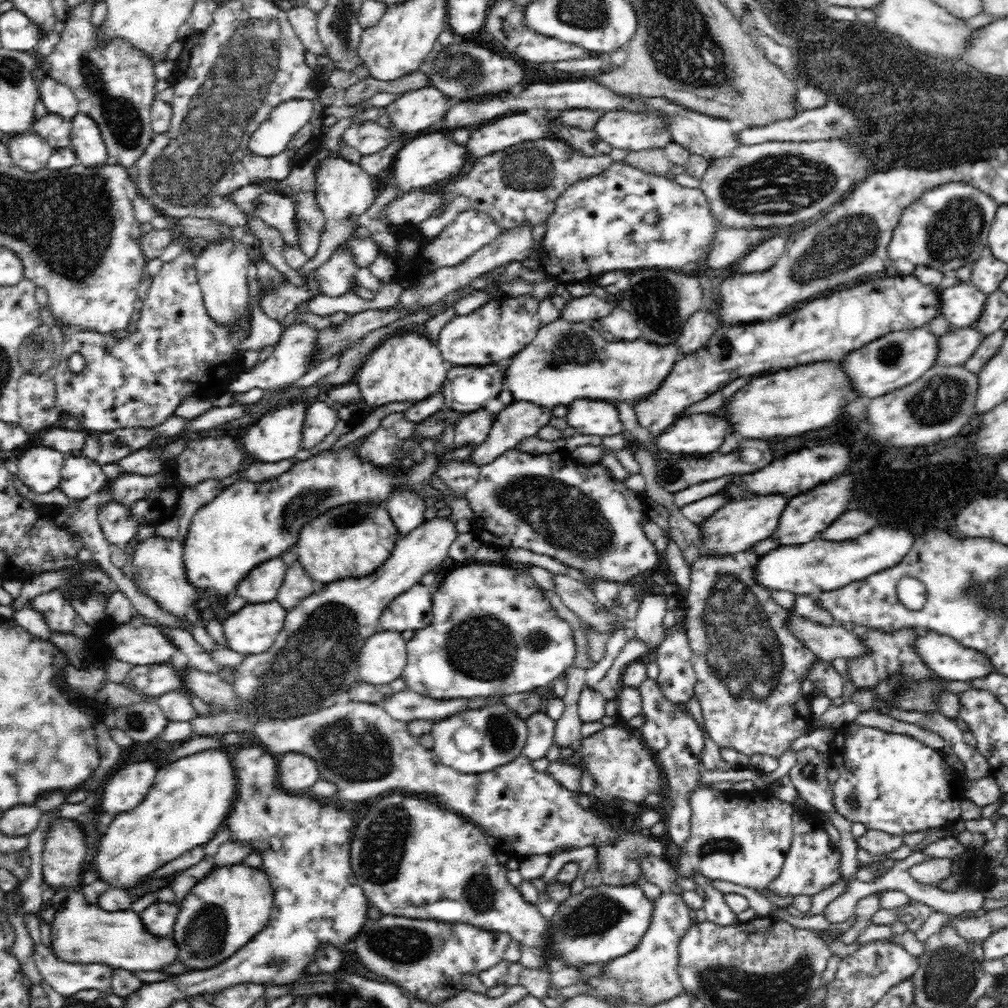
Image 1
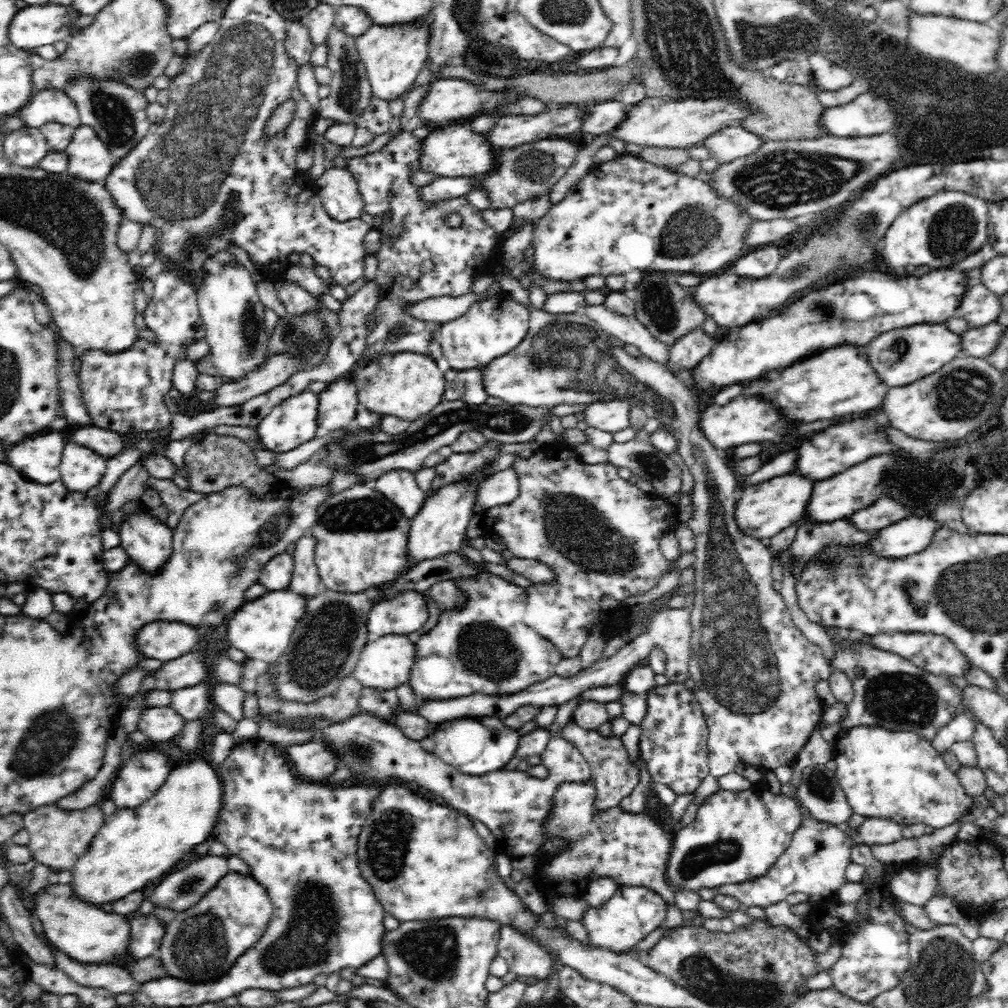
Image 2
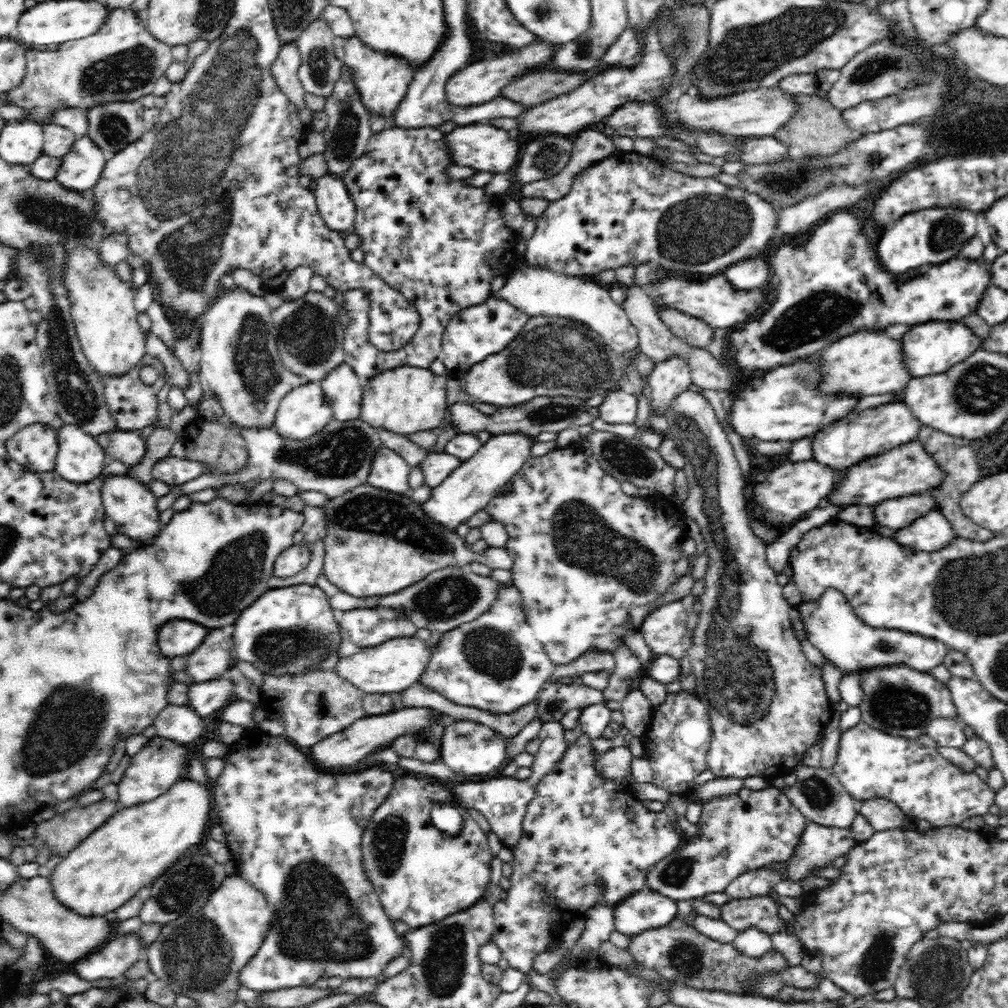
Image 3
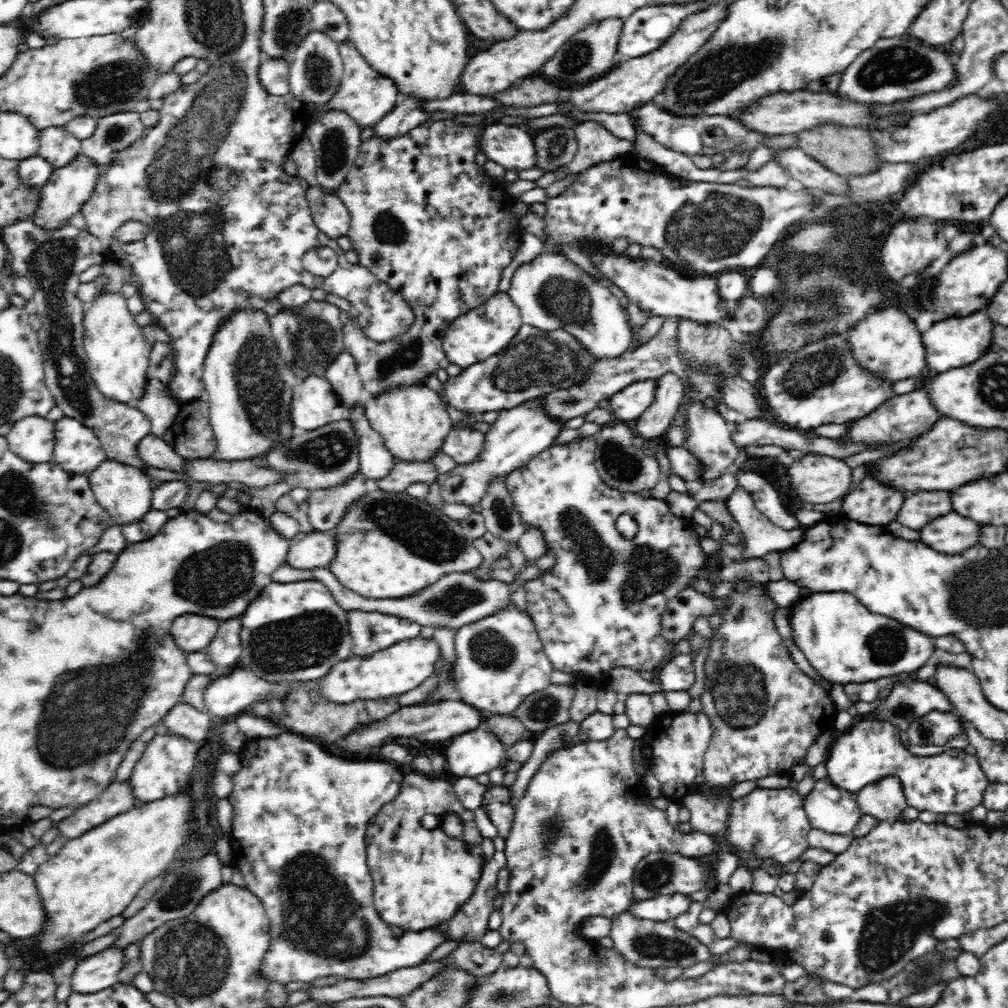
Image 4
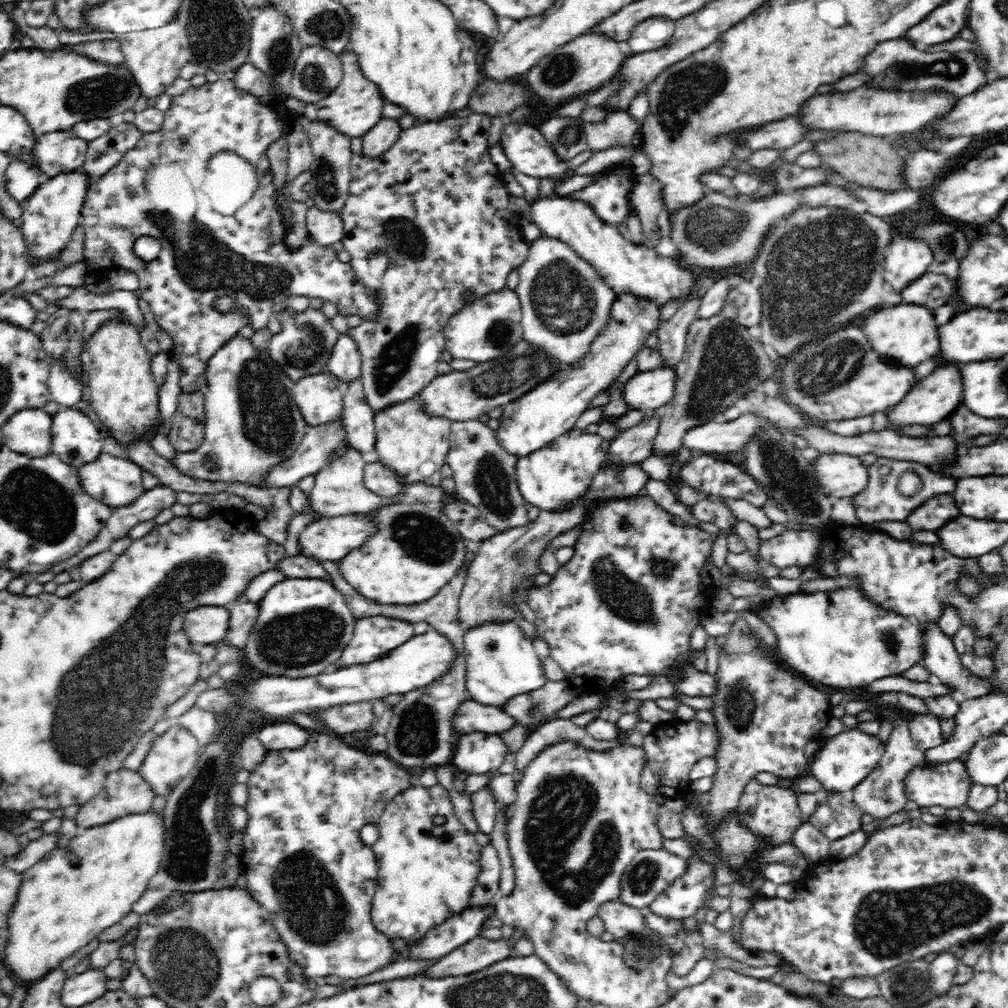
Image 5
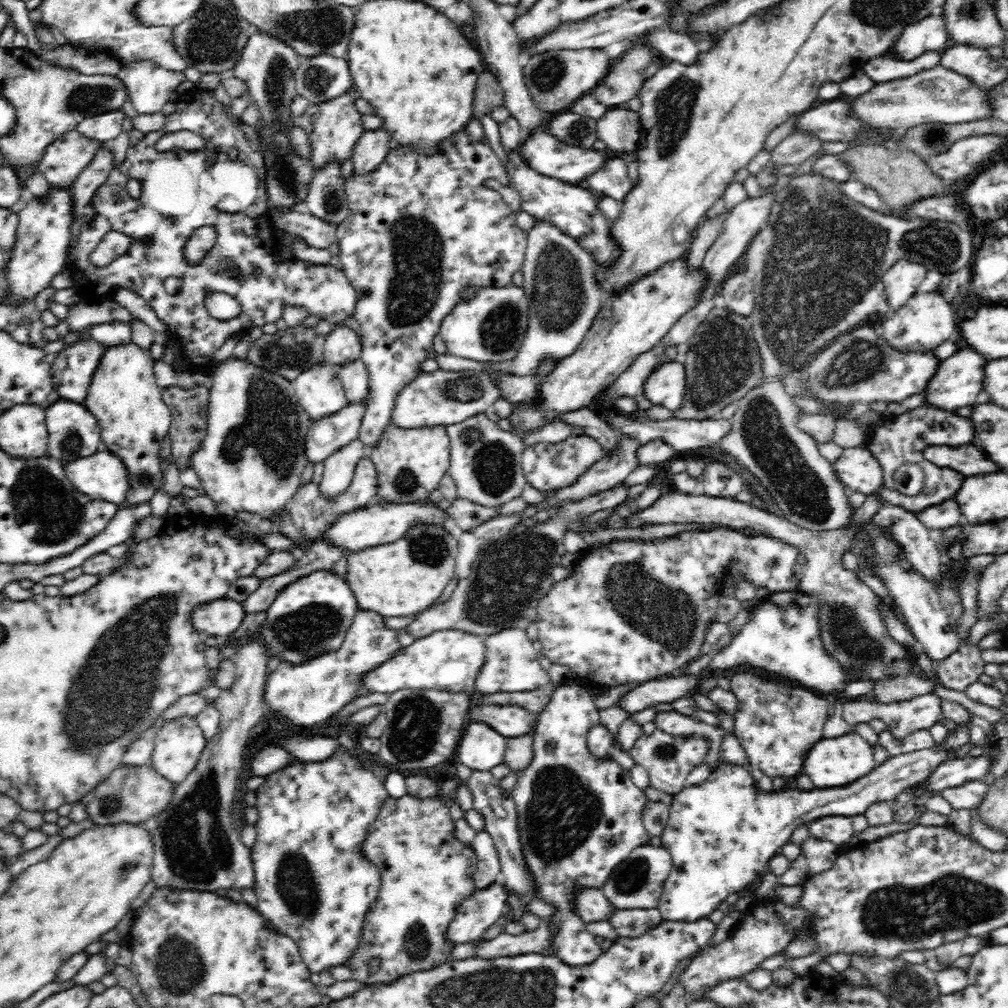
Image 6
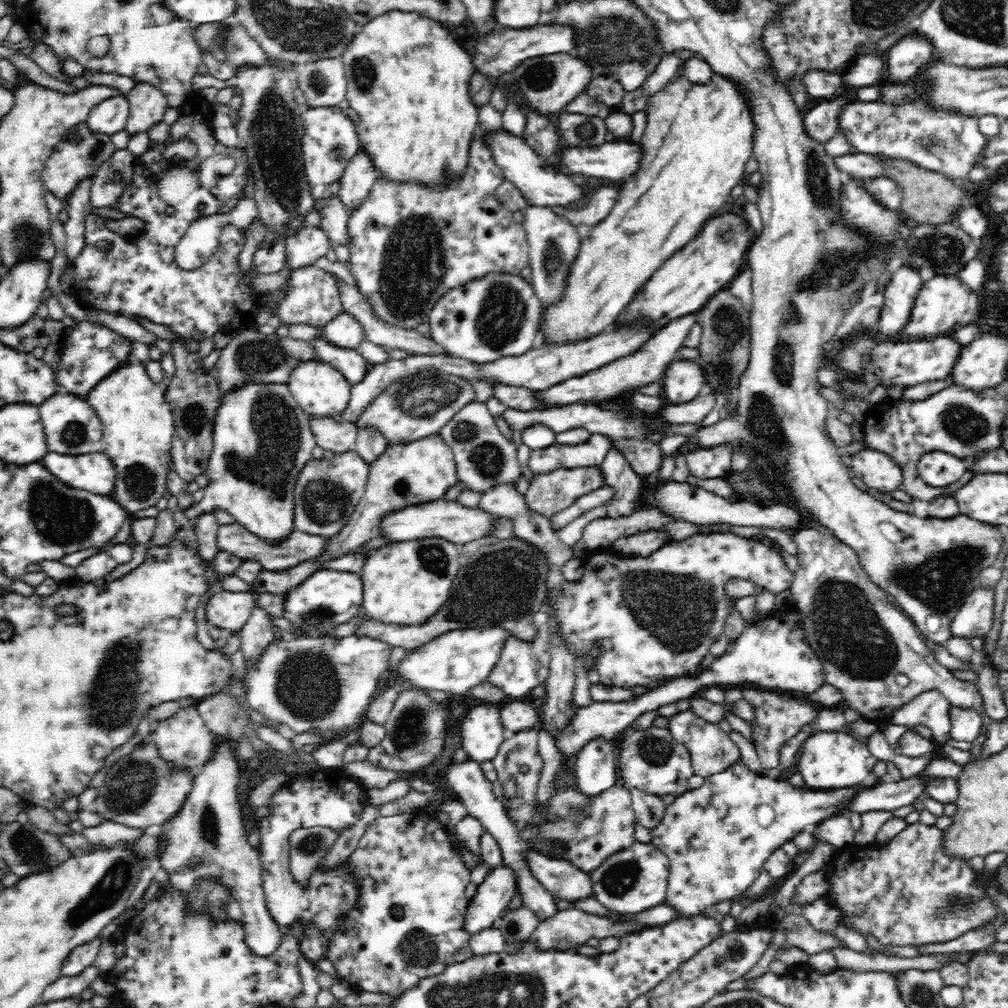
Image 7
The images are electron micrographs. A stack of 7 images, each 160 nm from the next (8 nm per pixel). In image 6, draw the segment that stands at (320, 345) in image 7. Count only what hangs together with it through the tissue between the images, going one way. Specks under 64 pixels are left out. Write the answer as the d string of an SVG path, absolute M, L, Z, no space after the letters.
M362 357L339 364L337 371L344 385L348 402L353 403L363 399L369 388L369 374Z

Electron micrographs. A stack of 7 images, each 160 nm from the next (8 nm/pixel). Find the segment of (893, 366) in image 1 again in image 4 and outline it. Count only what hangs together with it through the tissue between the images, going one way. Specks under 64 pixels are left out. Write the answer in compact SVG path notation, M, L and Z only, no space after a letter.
M976 311L966 318L948 316L937 321L932 328L923 333L922 337L926 345L926 366L938 373L943 373L976 362L978 358L995 349L992 332L995 329L997 329L996 324L988 311Z

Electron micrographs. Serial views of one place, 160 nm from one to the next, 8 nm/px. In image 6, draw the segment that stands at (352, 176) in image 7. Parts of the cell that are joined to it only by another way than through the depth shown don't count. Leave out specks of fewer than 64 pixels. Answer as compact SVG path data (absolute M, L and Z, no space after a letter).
M367 130L361 134L353 150L352 166L355 176L366 176L384 162L391 146L389 137L383 130Z

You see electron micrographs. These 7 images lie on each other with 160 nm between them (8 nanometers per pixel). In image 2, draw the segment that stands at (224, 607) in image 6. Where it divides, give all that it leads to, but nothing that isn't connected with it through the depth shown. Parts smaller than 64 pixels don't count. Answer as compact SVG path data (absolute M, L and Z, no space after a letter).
M156 621L137 634L138 649L146 658L170 661L200 646L199 632L180 621Z

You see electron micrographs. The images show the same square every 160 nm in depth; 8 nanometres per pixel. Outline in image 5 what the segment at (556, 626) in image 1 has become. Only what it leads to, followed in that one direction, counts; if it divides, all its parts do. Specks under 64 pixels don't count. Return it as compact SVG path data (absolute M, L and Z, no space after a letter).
M492 622L465 633L462 650L465 655L466 688L471 700L500 707L513 696L532 692L549 680L542 660L534 651L534 644L516 623Z

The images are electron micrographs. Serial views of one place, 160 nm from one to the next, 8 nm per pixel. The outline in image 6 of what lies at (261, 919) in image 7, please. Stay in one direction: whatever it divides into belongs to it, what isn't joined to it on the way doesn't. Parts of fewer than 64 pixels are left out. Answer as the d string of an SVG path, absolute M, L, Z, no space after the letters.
M255 635L237 648L231 661L236 665L233 686L230 689L221 690L215 700L216 707L222 713L220 728L213 737L207 739L208 744L194 770L176 786L169 808L156 818L158 826L149 831L153 848L151 880L158 887L169 886L198 892L223 893L227 888L240 892L240 890L254 890L256 886L252 849L242 843L240 834L242 830L238 826L238 820L234 818L234 802L236 802L242 770L246 766L244 748L248 744L248 732L252 726L260 722L262 714L266 712L262 693L273 659L269 654L269 647L262 642L259 635Z

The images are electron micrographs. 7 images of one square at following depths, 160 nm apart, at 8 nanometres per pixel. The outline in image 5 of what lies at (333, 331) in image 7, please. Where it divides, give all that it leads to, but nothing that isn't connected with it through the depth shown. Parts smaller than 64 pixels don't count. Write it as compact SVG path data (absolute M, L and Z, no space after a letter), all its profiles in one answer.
M347 333L340 334L330 351L323 372L332 373L342 381L348 382L356 377L360 378L361 360L362 357L354 337Z

